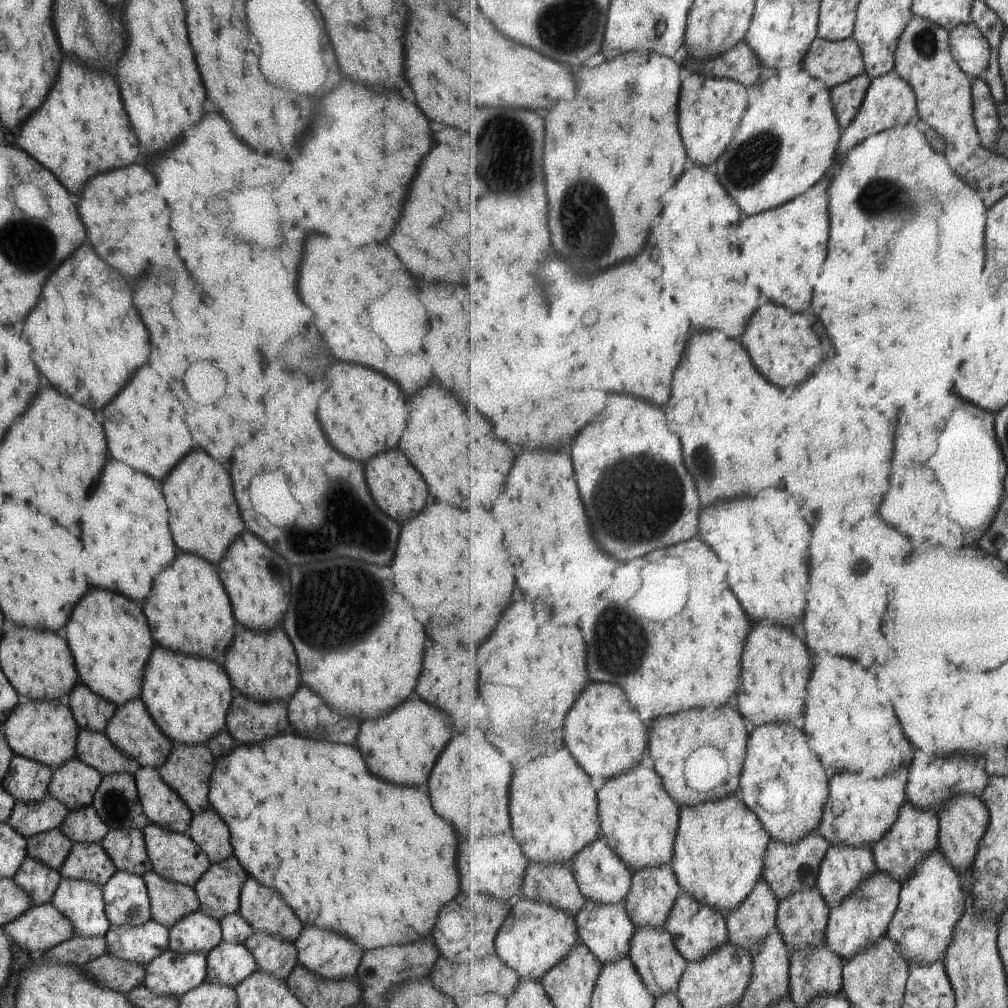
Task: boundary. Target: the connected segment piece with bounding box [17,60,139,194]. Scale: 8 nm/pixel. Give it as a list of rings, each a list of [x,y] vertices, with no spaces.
[[[65,60],[63,64],[71,78],[57,74],[57,82],[45,100],[45,106],[39,106],[19,128],[17,146],[53,172],[69,192],[77,194],[87,178],[135,162],[139,144],[121,106],[115,80],[105,74],[85,70],[71,60]]]

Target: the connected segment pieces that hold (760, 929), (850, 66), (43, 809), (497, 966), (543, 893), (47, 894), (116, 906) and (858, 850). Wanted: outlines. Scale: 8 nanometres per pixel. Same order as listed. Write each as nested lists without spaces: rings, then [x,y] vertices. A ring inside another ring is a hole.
[[[762,878],[756,889],[748,896],[748,900],[739,909],[727,914],[729,942],[736,947],[745,949],[753,958],[759,955],[769,933],[775,930],[779,903],[776,894]]]
[[[817,37],[801,65],[813,78],[826,82],[831,89],[866,72],[864,54],[853,37],[844,41]]]
[[[49,796],[41,802],[15,801],[6,823],[27,838],[58,827],[67,813],[61,802]]]
[[[497,953],[479,963],[459,964],[453,964],[439,954],[429,972],[428,979],[433,988],[442,992],[446,997],[452,998],[456,1005],[463,999],[477,998],[487,993],[497,993],[508,1000],[516,993],[517,986],[520,985],[521,981],[520,974],[505,964]]]
[[[530,862],[524,882],[524,896],[566,910],[575,918],[588,901],[577,884],[571,862]]]
[[[25,857],[12,881],[24,890],[31,905],[49,903],[60,881],[58,871]]]
[[[116,870],[102,886],[102,896],[111,925],[142,925],[151,919],[150,900],[140,876]]]
[[[833,845],[828,850],[824,862],[820,866],[820,876],[816,886],[823,895],[830,910],[844,904],[848,898],[868,880],[869,877],[879,872],[874,857],[874,849],[871,847],[850,847],[849,845]]]

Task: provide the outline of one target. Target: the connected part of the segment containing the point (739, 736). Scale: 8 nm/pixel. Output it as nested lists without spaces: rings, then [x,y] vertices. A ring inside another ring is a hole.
[[[725,706],[721,710],[717,710],[715,714],[705,714],[705,712],[681,712],[673,718],[661,718],[661,722],[655,722],[653,730],[648,734],[648,758],[653,760],[653,768],[661,775],[664,782],[665,790],[680,804],[680,806],[696,807],[697,805],[707,802],[711,796],[725,799],[733,796],[739,790],[739,778],[741,772],[744,772],[745,758],[747,754],[747,740],[749,740],[749,732],[745,728],[745,720],[743,716],[731,708]],[[701,746],[715,746],[719,750],[725,752],[727,760],[731,762],[731,788],[729,784],[719,786],[718,791],[708,795],[699,794],[697,790],[691,790],[687,780],[685,780],[685,762],[687,758]]]

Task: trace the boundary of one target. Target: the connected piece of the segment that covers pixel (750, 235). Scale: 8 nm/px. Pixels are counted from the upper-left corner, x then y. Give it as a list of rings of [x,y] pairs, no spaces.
[[[821,180],[813,190],[805,192],[797,200],[759,214],[745,216],[743,212],[736,225],[735,238],[739,238],[739,268],[745,272],[765,272],[765,274],[746,274],[750,283],[763,284],[763,292],[759,292],[753,284],[727,284],[729,296],[737,298],[739,308],[761,308],[765,302],[777,302],[787,306],[799,314],[813,312],[813,288],[819,274],[825,272],[825,264],[829,262],[829,246],[833,234],[833,218],[829,212],[829,180]]]

